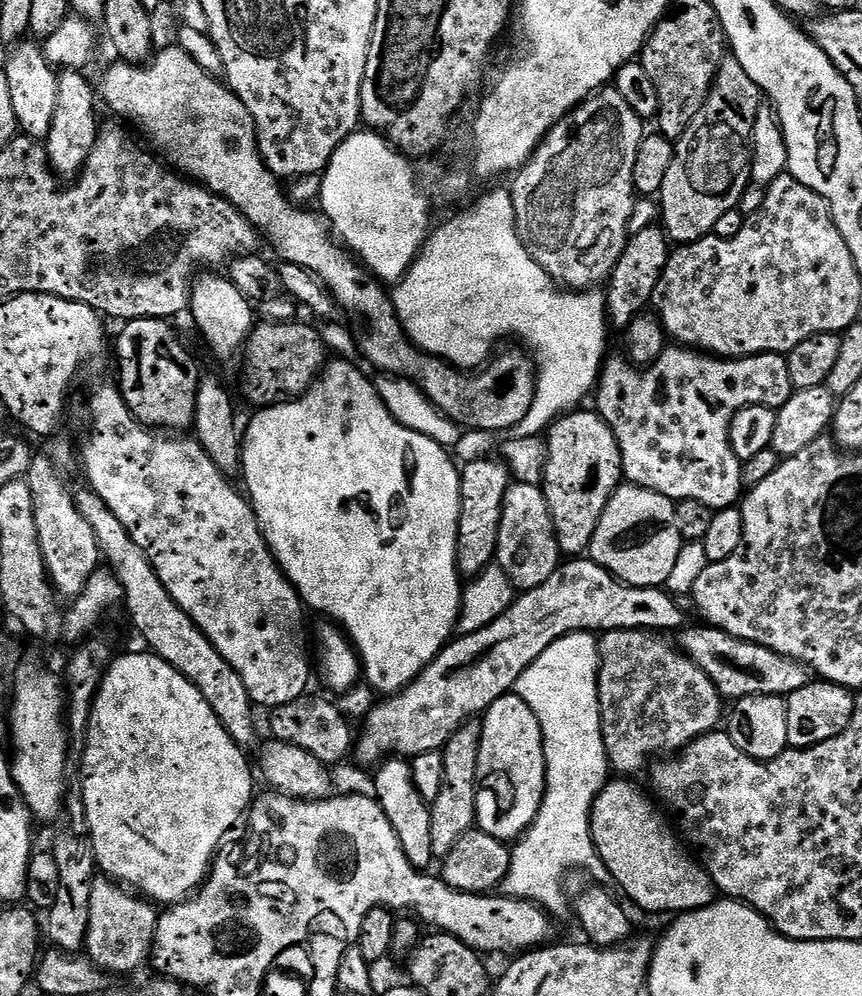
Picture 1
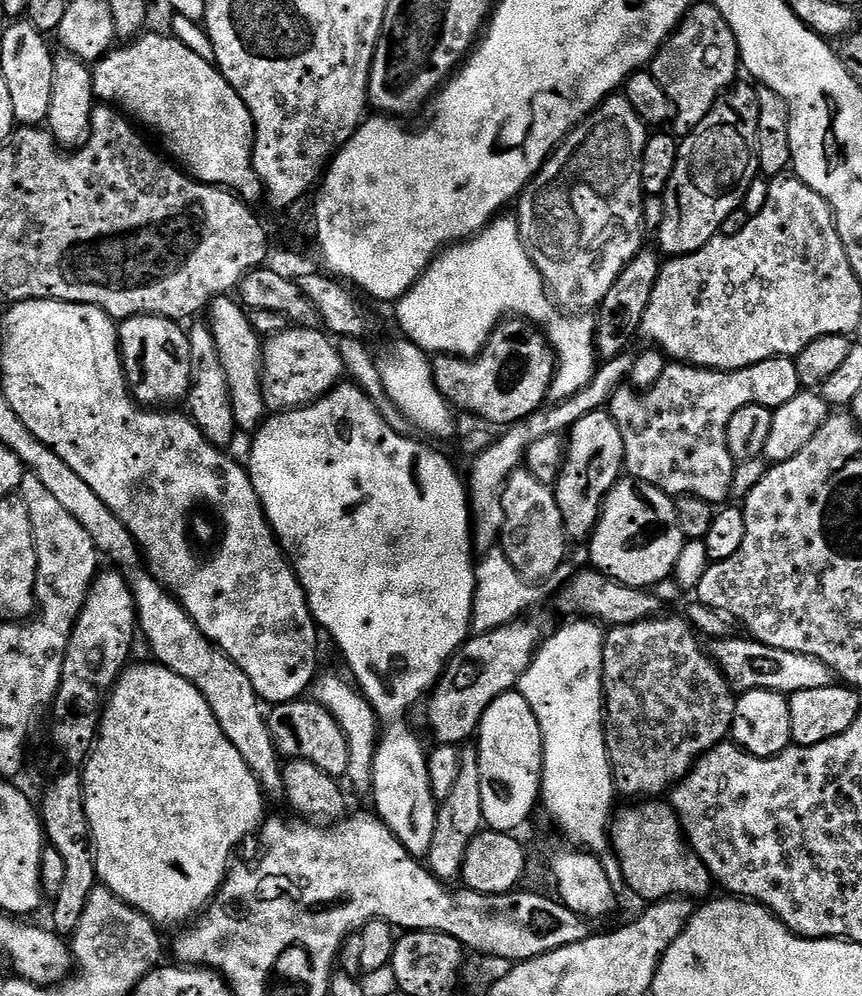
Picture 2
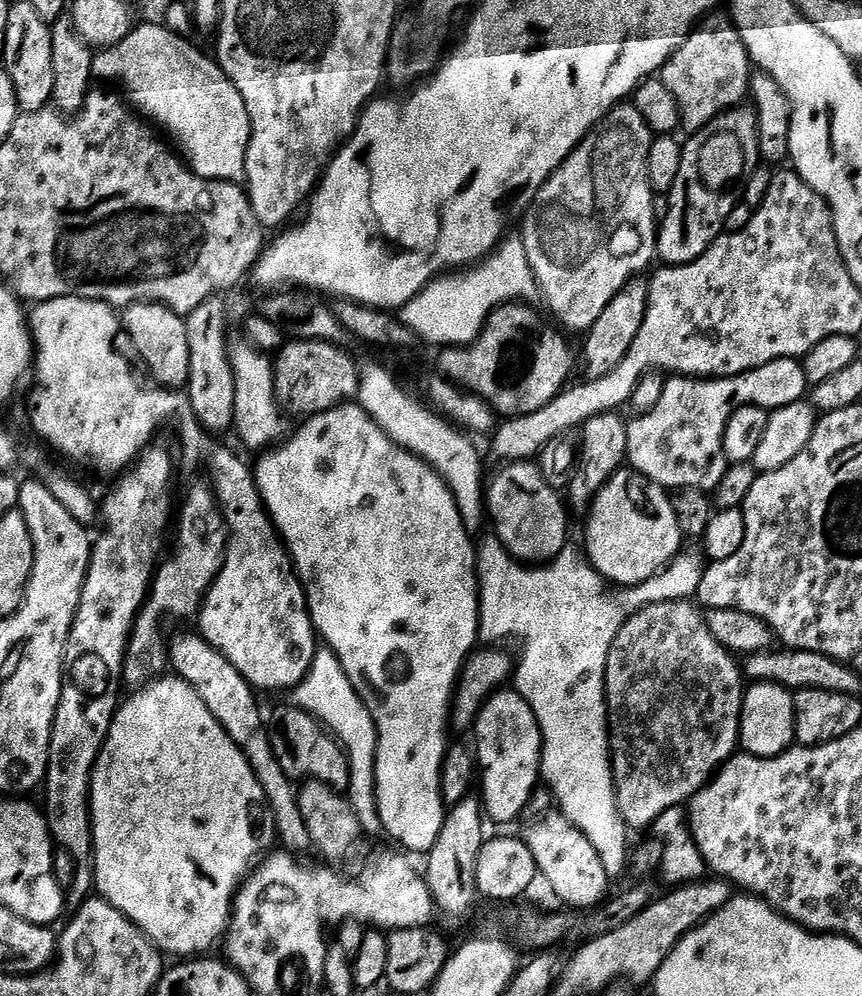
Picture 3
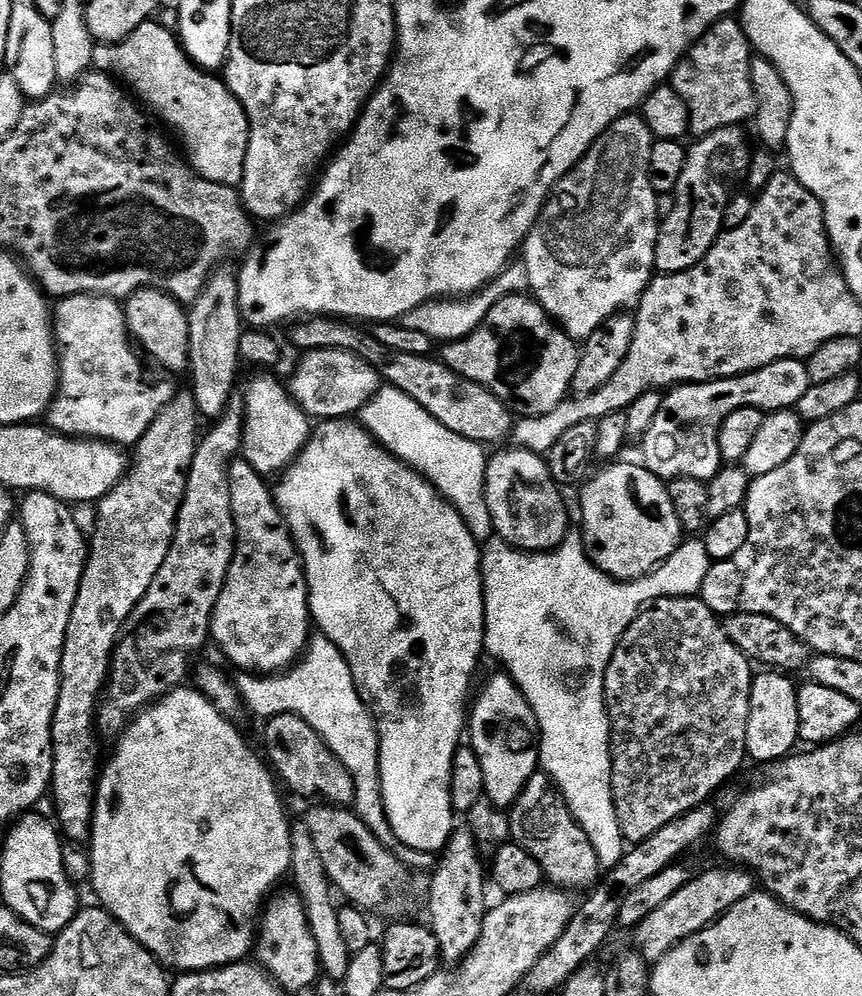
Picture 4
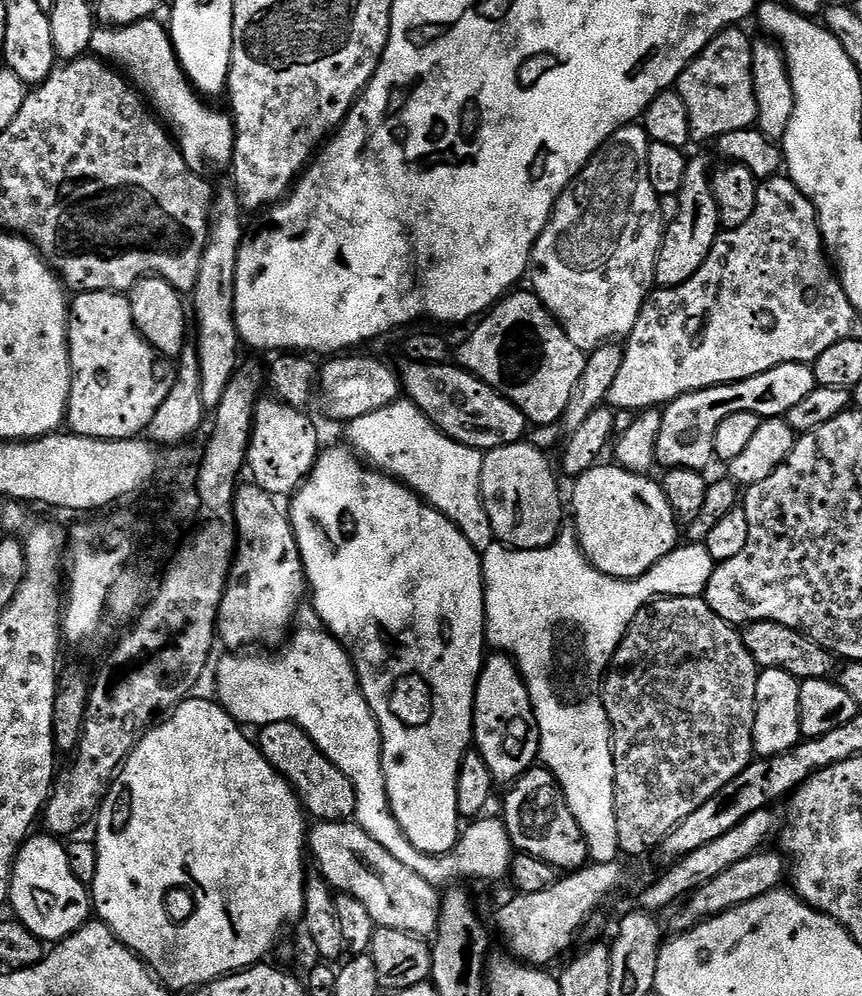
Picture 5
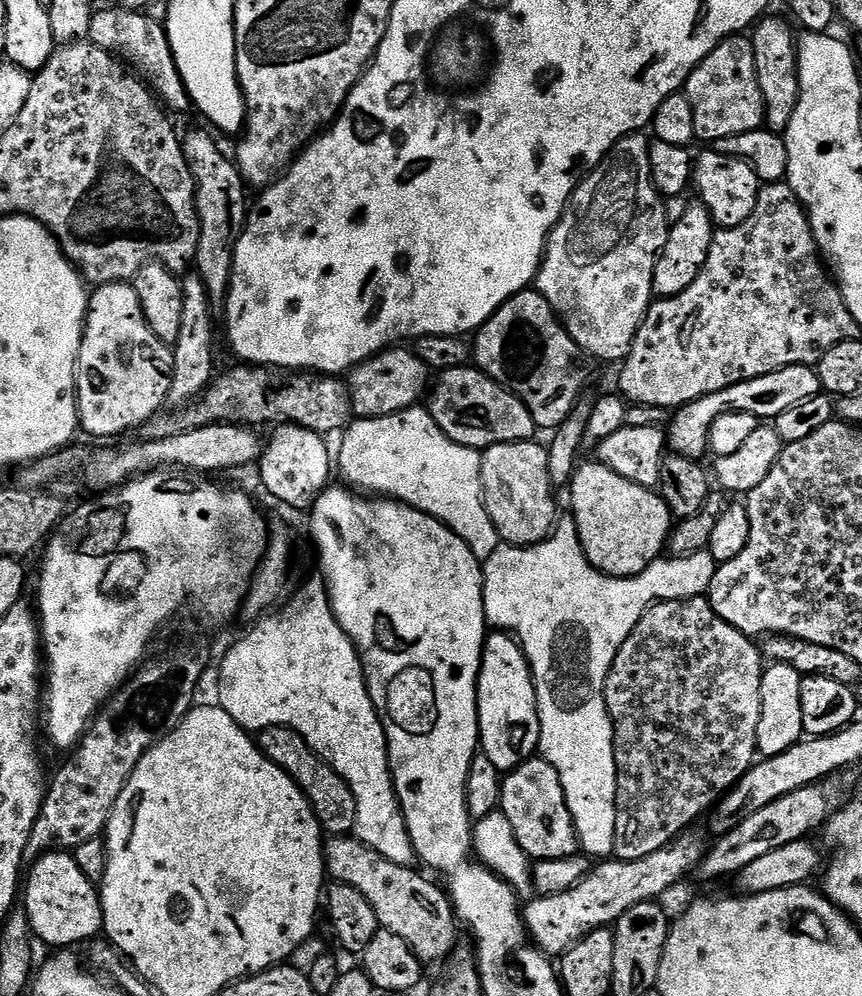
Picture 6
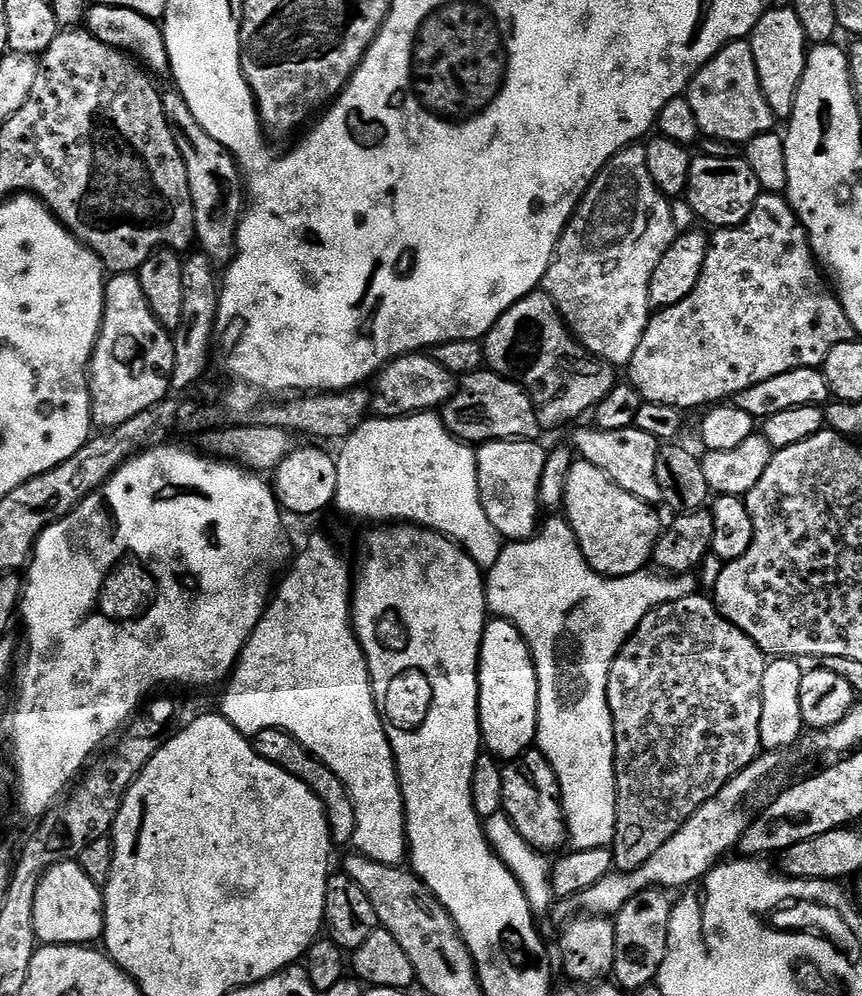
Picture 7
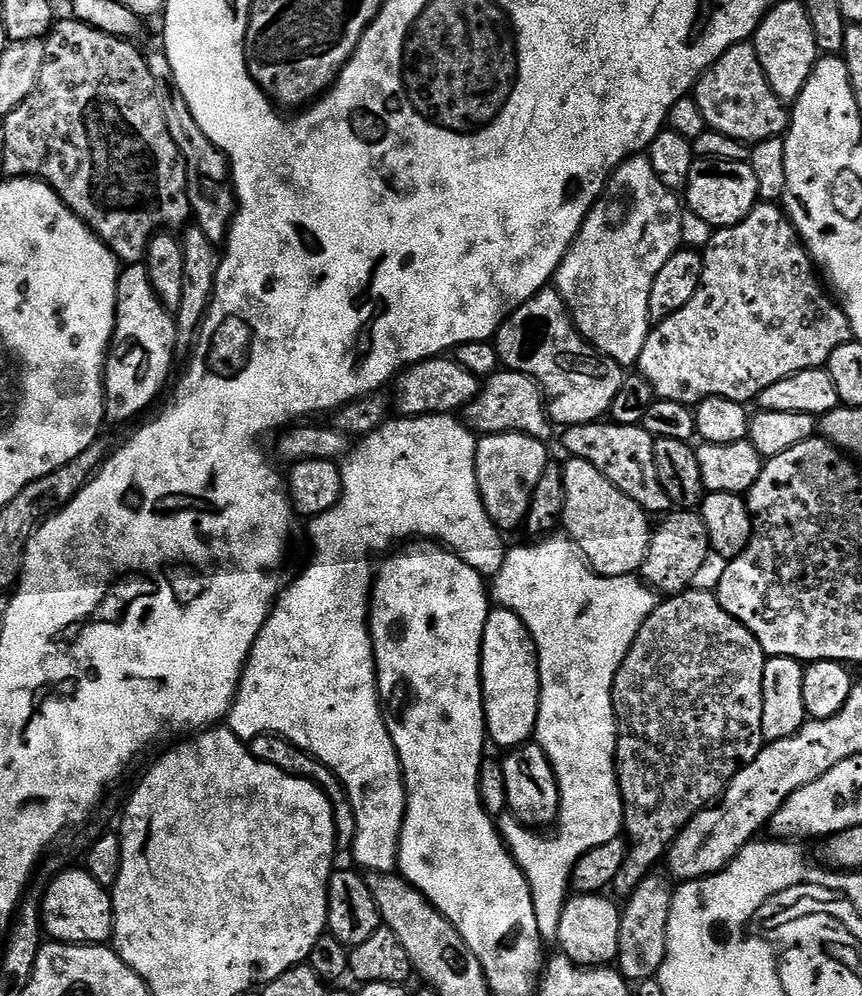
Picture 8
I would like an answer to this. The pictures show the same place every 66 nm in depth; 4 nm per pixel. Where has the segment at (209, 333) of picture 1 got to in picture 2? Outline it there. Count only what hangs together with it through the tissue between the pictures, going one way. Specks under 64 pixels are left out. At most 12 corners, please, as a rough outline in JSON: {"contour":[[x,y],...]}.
{"contour":[[217,296],[206,323],[241,433],[266,416],[262,336],[241,301]]}

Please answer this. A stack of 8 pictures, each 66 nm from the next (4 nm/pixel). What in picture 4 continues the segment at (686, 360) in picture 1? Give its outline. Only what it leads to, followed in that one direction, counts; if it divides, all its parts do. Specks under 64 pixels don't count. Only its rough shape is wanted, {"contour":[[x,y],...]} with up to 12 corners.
{"contour":[[802,360],[681,384],[639,441],[662,481],[712,480],[734,410],[795,409]]}

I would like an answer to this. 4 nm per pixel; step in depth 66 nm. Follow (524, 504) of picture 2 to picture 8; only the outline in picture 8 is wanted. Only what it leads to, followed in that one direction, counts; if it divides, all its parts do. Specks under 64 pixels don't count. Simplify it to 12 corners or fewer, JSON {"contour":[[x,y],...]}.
{"contour":[[480,436],[476,477],[501,530],[525,523],[549,445]]}

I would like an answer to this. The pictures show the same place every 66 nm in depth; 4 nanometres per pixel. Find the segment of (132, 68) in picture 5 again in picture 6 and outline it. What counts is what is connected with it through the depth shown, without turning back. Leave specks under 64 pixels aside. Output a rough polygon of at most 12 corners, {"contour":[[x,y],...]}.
{"contour":[[93,11],[88,40],[131,65],[173,113],[190,108],[165,25]]}

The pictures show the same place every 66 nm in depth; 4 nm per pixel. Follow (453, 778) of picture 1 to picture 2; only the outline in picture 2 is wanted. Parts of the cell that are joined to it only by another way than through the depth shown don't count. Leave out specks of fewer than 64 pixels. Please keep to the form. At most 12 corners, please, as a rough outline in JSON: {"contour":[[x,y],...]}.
{"contour":[[475,747],[460,748],[458,778],[439,801],[426,867],[460,880],[485,827]]}

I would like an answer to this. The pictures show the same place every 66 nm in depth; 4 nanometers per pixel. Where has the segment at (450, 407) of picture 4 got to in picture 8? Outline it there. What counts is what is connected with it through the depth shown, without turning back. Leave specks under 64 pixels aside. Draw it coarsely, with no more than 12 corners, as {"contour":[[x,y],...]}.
{"contour":[[495,372],[462,409],[480,436],[548,442],[546,397],[526,374]]}

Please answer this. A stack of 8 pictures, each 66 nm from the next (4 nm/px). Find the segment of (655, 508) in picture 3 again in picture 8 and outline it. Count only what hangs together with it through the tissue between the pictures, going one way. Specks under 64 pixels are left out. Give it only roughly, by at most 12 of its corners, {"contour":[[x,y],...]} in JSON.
{"contour":[[590,462],[563,465],[563,531],[598,576],[639,573],[649,513]]}

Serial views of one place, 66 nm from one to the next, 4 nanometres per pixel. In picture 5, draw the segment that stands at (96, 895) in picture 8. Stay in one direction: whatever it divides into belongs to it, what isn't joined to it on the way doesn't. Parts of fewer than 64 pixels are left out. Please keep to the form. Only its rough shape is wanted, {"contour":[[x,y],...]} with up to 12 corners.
{"contour":[[29,835],[8,888],[15,919],[59,942],[93,915],[57,837]]}

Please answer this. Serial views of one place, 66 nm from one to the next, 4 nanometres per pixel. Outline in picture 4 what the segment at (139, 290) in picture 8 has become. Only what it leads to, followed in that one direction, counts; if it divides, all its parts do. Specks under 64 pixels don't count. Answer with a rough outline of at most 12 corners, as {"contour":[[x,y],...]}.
{"contour":[[66,296],[51,321],[47,427],[135,446],[172,401],[144,381],[121,301]]}

